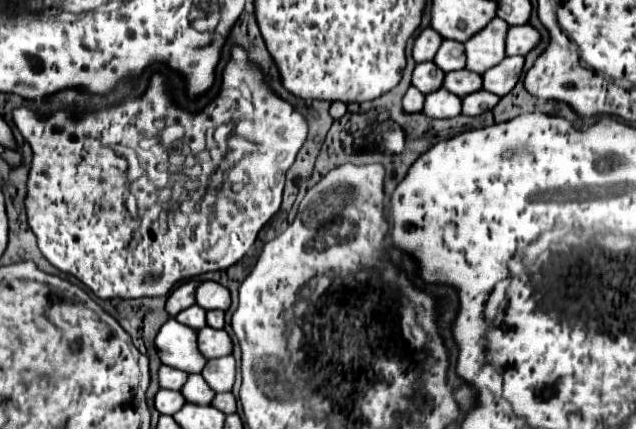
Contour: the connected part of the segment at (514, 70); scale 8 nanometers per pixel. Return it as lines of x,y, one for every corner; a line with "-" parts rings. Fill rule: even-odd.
509,56
501,64
489,68
483,74
483,90
493,92
497,96
509,94
509,90
513,90
513,86
521,76
523,62
525,62
523,56

